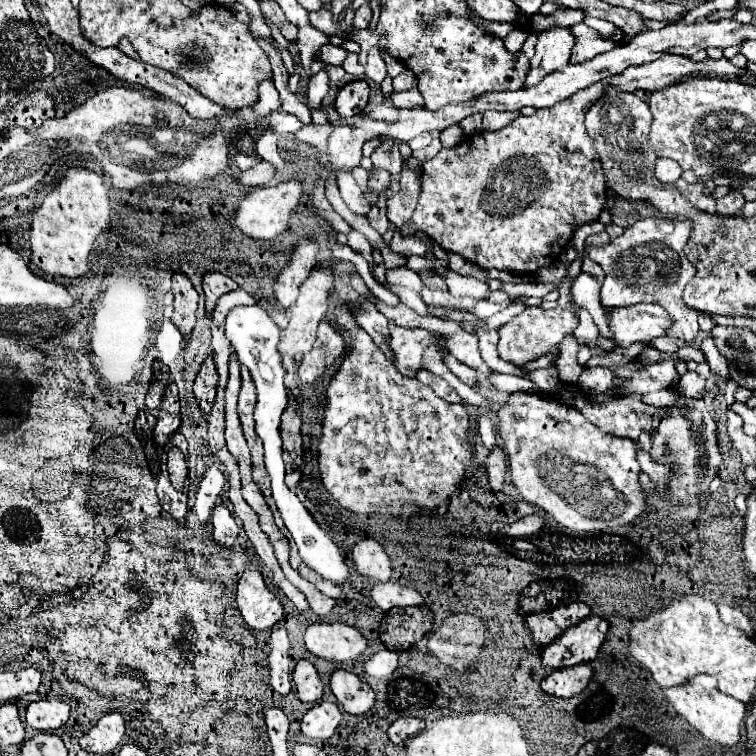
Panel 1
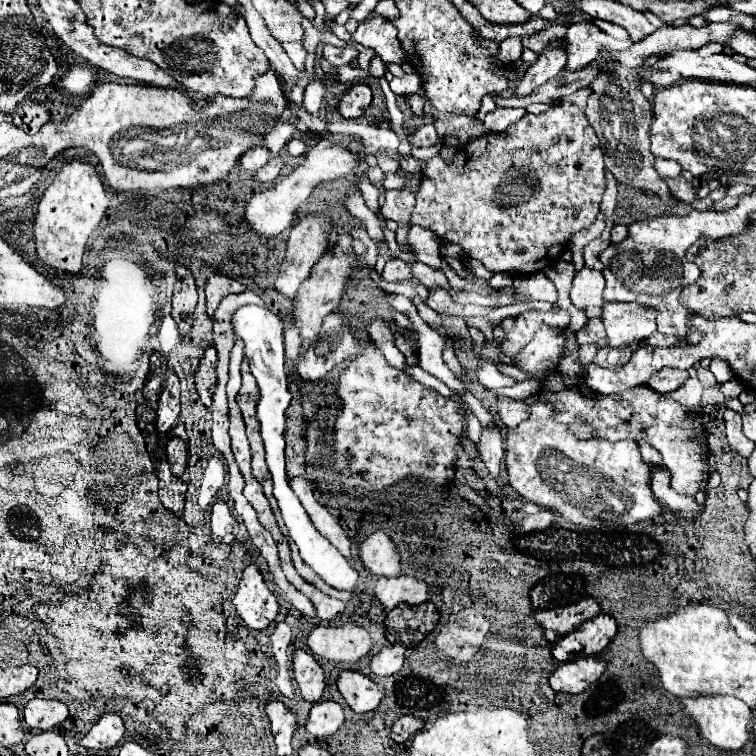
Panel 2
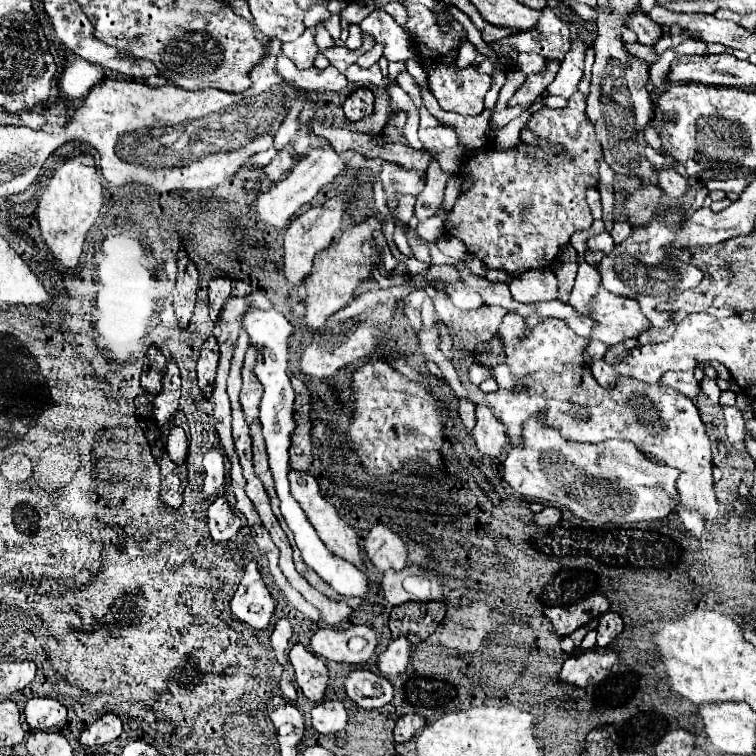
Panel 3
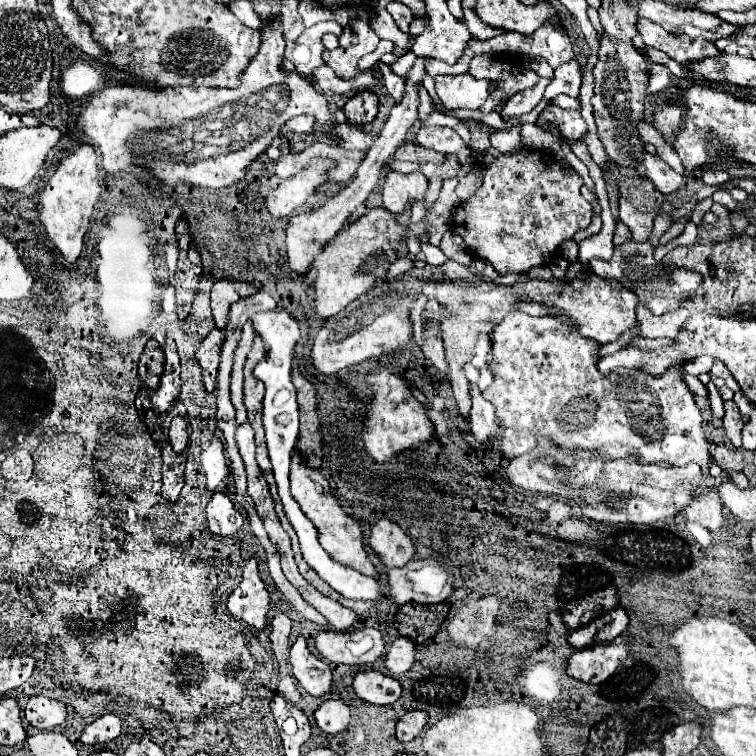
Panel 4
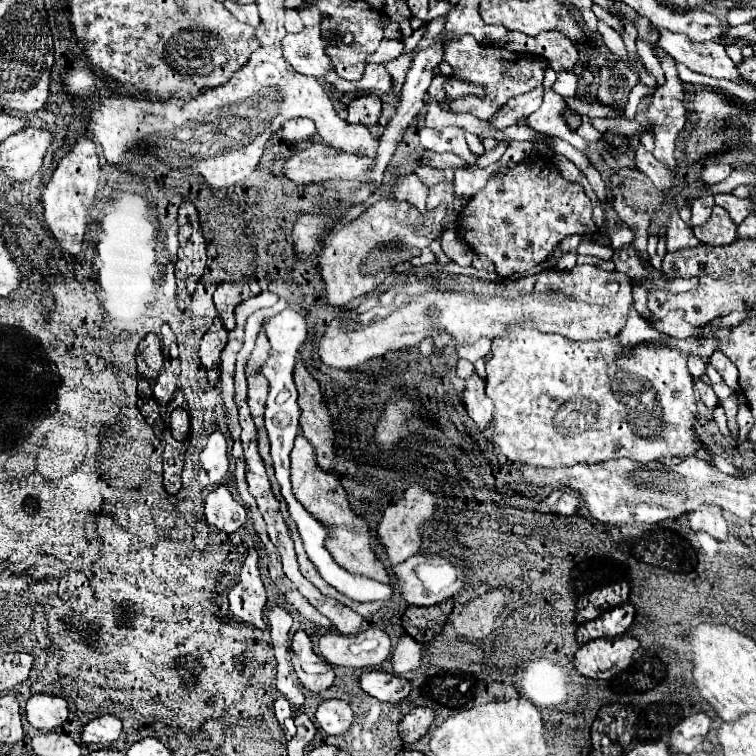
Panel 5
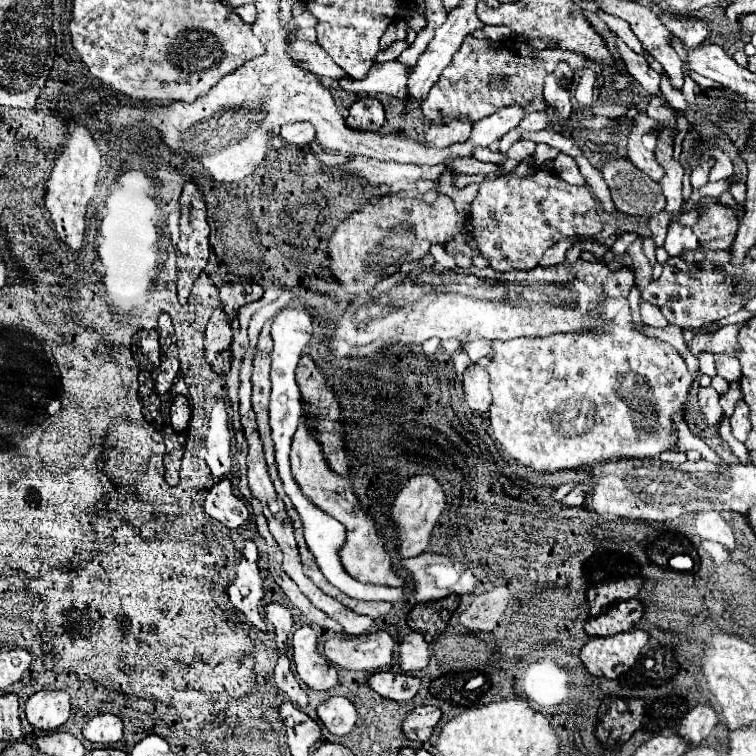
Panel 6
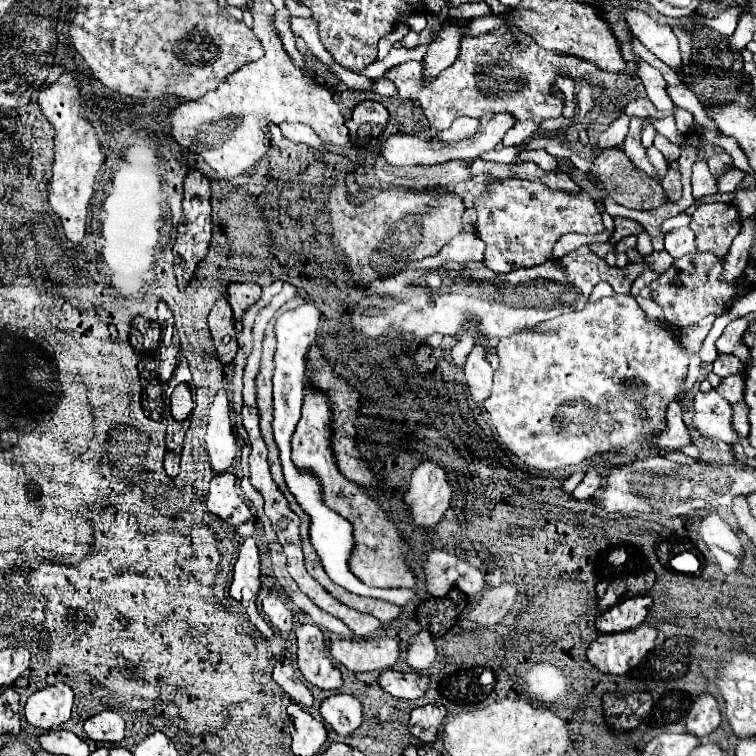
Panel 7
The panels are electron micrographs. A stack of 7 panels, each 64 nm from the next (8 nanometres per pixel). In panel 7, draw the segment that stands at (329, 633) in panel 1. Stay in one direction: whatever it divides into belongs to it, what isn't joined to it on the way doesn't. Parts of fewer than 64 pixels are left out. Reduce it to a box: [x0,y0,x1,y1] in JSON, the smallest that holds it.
[328,636,400,672]

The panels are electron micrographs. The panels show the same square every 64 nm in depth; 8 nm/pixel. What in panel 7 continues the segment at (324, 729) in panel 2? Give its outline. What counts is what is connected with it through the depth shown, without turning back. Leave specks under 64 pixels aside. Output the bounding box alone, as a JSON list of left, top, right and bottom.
[320,694,362,736]

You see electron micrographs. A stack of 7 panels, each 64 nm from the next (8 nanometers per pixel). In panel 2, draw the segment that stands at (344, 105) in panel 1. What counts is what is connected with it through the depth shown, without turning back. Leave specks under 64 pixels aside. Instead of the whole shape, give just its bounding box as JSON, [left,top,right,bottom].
[338,84,372,120]

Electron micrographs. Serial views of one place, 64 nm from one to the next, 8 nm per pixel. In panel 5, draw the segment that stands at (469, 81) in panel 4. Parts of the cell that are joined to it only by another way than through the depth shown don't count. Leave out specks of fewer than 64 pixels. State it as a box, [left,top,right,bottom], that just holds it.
[442,78,484,100]

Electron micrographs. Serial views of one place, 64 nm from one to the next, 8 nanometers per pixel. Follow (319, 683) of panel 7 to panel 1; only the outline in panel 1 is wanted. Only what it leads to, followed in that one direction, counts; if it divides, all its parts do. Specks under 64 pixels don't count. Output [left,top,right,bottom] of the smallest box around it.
[292,660,322,702]

